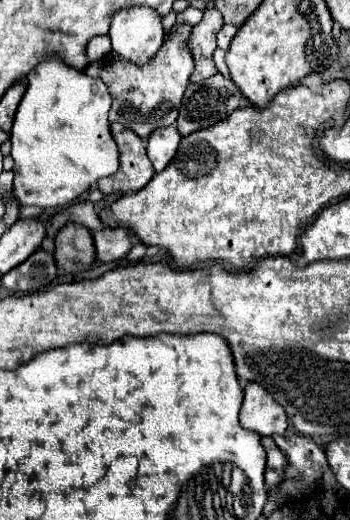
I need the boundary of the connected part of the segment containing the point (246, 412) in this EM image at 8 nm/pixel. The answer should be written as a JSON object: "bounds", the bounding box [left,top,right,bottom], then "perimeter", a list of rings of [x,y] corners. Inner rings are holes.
{"bounds":[240,384,288,436],"perimeter":[[[248,384],[244,388],[240,422],[242,428],[256,432],[258,436],[284,434],[288,426],[284,408],[260,384]]]}

